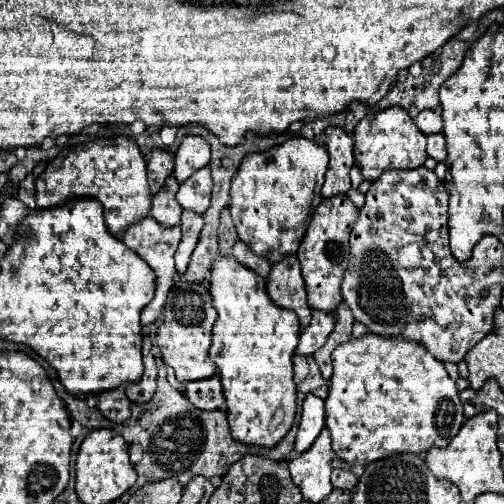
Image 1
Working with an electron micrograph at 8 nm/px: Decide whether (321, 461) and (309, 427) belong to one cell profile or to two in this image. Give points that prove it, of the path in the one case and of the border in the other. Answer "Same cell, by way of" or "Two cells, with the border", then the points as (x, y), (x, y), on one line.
Two cells, with the border (296, 455), (306, 452), (318, 439), (320, 432), (325, 427)

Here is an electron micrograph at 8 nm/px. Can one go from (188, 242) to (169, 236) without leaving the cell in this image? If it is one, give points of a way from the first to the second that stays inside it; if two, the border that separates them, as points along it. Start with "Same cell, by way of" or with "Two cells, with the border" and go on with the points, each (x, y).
Two cells, with the border (180, 225), (182, 231), (182, 239), (180, 240), (178, 249), (175, 253), (175, 267), (180, 275)

